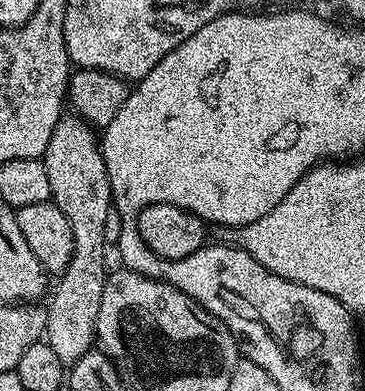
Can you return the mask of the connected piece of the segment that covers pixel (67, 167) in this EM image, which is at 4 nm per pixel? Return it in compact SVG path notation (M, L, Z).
M79 115L61 116L60 122L54 127L54 135L50 135L50 143L46 147L42 158L46 167L46 175L50 178L50 191L52 192L52 204L66 215L66 223L72 228L72 258L68 260L68 266L59 274L56 290L52 293L52 302L46 305L48 318L44 328L46 340L58 354L58 359L66 367L71 367L75 361L82 359L94 347L96 341L96 324L98 323L98 303L102 303L102 287L106 276L104 269L104 250L106 244L103 239L103 229L106 227L106 219L113 212L112 192L110 191L110 179L106 175L106 163L100 150L98 133Z

